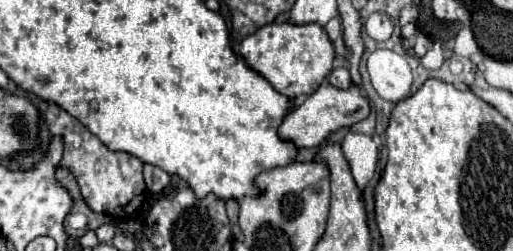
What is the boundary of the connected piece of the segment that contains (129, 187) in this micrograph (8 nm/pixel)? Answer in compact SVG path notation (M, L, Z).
M55 103L47 105L43 119L53 135L61 135L65 145L69 143L67 155L63 151L63 159L59 165L69 167L73 171L87 205L97 213L107 213L119 219L137 217L139 207L145 199L145 181L141 175L143 163L137 157L131 157L129 153L107 149L85 125L81 125L75 117L71 117Z

